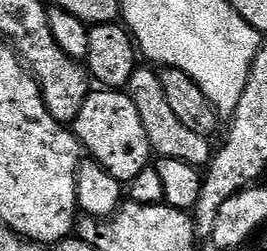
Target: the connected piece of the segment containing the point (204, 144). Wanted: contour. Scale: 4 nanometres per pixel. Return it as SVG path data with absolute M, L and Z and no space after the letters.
M142 65L134 70L128 84L128 94L132 105L136 105L136 113L140 113L140 121L148 133L150 149L155 156L188 161L188 165L199 169L209 164L212 158L211 140L200 133L192 133L192 129L185 127L176 118L176 113L169 105L168 96L164 93L164 85L160 85L158 71L153 66Z

